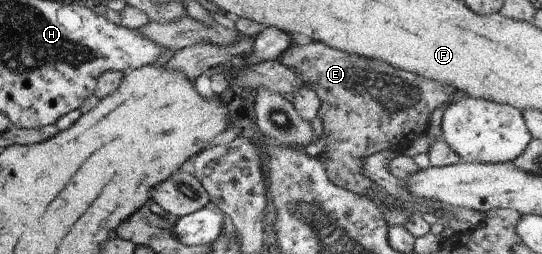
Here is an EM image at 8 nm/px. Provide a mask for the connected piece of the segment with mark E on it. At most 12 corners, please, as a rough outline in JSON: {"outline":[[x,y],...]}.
{"outline":[[316,41],[277,61],[320,98],[323,164],[373,201],[450,84]]}

